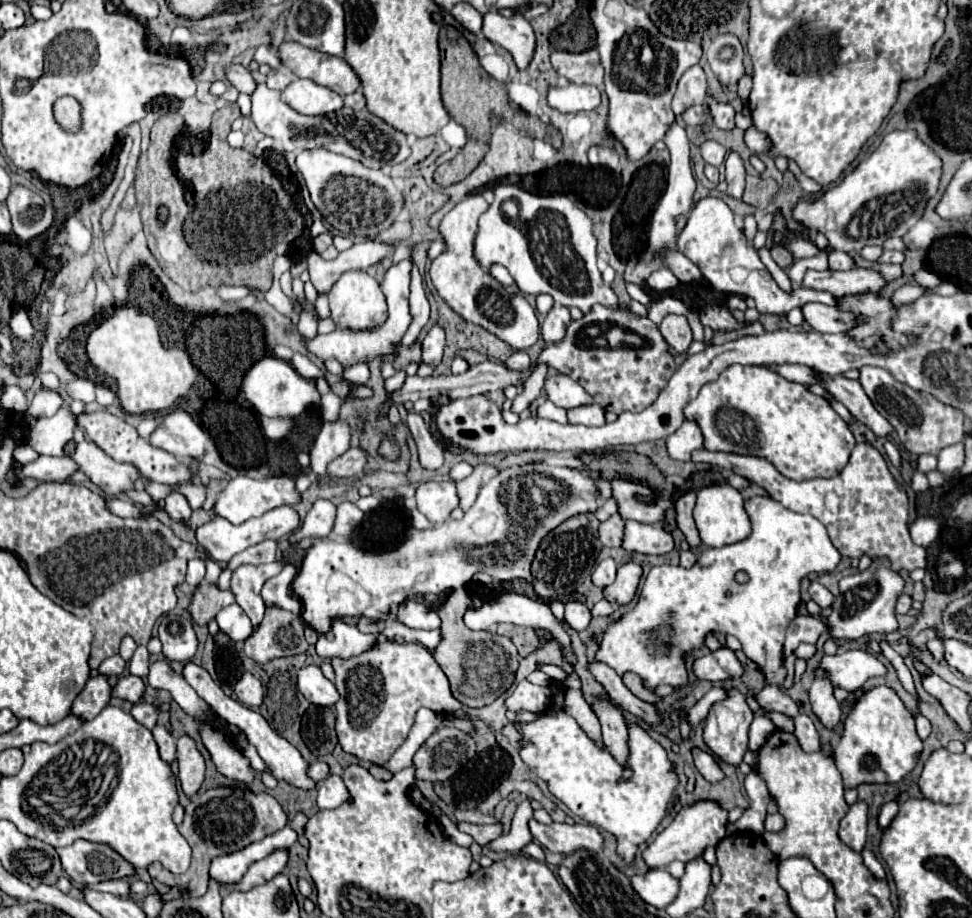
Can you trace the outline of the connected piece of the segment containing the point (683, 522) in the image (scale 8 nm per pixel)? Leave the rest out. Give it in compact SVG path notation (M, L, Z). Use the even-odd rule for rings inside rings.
M696 491L684 493L674 503L674 509L676 509L676 525L684 533L684 537L686 537L686 541L688 541L690 547L698 547L700 545L700 537L698 537L698 531L696 531L696 525L694 525L694 519L692 519L694 503L696 503Z

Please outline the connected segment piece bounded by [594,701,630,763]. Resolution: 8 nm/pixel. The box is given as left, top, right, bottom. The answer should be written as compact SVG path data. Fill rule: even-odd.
M606 701L594 703L594 711L602 725L602 737L604 737L606 749L610 751L610 755L614 755L614 759L618 759L618 763L622 763L622 759L630 755L630 747L626 747L628 729L624 725L622 713Z

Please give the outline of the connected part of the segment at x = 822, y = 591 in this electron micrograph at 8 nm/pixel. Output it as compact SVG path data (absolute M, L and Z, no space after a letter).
M812 581L810 583L810 589L808 589L808 593L810 593L810 597L812 597L812 601L816 601L822 609L826 609L826 607L830 607L832 605L832 601L834 601L834 595L824 587L824 585L820 585L818 581Z

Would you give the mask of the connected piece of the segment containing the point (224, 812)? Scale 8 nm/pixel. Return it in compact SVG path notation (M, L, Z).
M226 787L226 789L202 791L188 803L184 823L178 827L182 837L188 839L188 843L192 847L190 869L182 875L172 875L162 865L152 863L148 867L150 877L158 879L160 883L164 883L168 887L174 887L174 885L188 887L190 895L194 895L194 897L204 895L208 889L208 867L210 867L210 861L214 857L240 851L246 845L256 843L256 841L264 839L266 835L280 831L284 825L286 825L286 813L282 811L280 803L274 797L270 797L268 793L254 795L252 791L248 791L244 787L236 787L236 789Z

